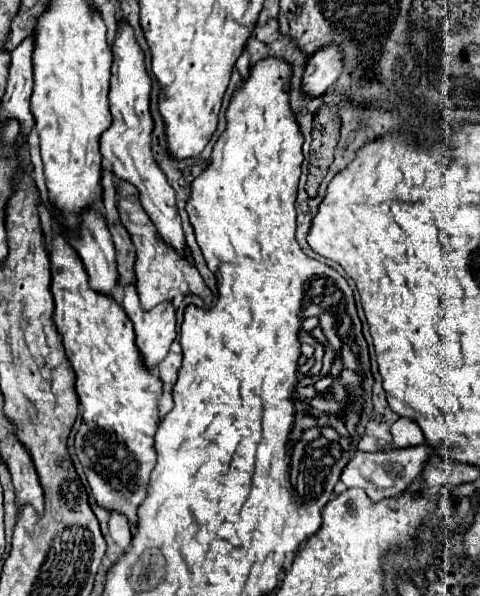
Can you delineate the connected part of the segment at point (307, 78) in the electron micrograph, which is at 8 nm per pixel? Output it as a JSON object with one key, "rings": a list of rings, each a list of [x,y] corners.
{"rings":[[[332,45],[312,55],[302,75],[302,93],[306,97],[322,97],[340,77],[340,51]]]}

